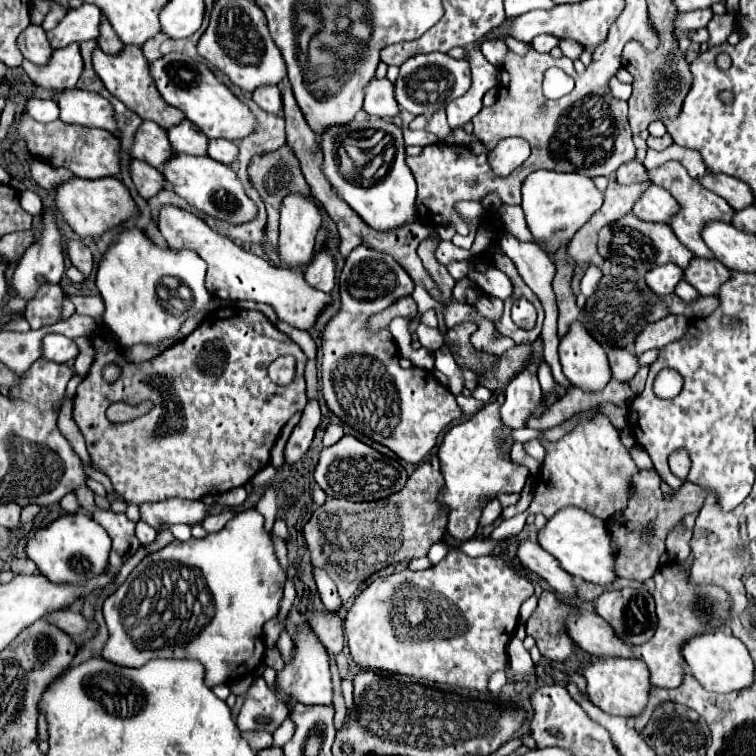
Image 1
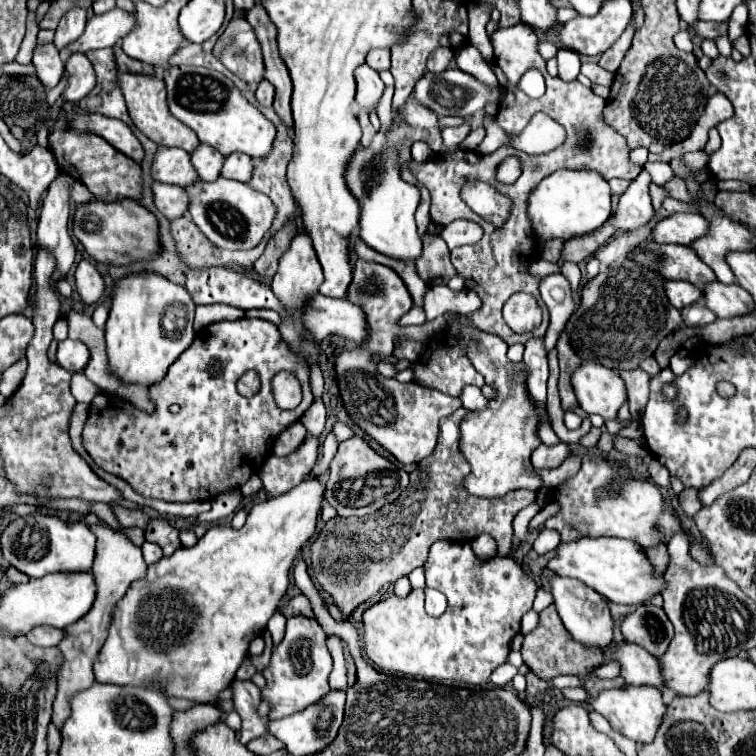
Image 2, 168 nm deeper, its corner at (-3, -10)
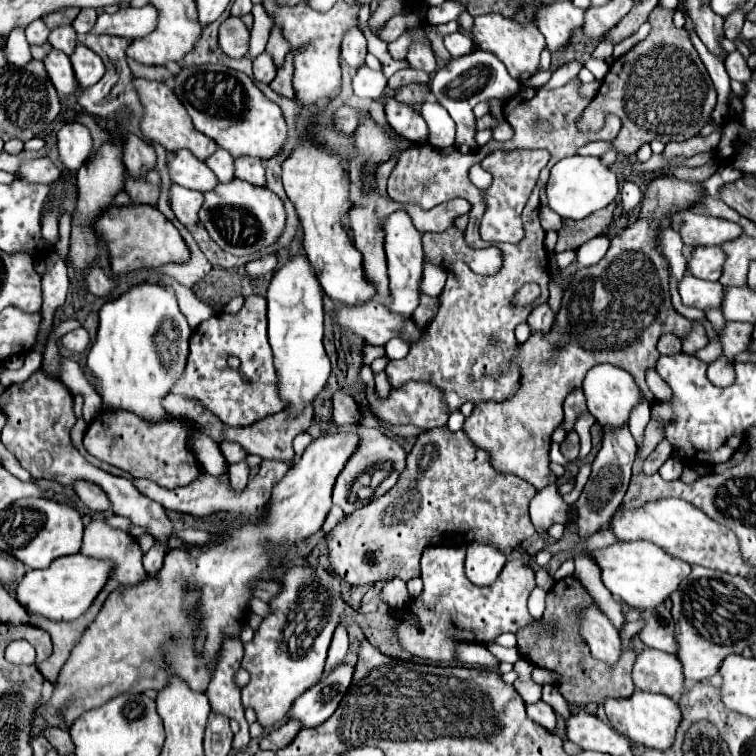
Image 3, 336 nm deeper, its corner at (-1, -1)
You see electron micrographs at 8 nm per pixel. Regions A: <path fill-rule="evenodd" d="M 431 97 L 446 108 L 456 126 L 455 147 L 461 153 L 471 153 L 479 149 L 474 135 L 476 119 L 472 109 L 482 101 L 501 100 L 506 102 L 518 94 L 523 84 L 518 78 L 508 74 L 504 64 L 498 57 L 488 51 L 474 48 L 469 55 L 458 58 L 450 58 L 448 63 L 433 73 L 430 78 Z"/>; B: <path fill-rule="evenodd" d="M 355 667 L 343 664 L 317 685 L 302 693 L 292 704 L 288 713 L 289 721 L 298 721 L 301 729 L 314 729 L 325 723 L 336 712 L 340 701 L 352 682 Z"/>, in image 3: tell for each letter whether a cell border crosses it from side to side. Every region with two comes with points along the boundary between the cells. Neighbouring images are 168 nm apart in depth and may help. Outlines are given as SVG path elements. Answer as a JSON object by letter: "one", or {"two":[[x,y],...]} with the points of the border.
{"A":"one","B":"one"}

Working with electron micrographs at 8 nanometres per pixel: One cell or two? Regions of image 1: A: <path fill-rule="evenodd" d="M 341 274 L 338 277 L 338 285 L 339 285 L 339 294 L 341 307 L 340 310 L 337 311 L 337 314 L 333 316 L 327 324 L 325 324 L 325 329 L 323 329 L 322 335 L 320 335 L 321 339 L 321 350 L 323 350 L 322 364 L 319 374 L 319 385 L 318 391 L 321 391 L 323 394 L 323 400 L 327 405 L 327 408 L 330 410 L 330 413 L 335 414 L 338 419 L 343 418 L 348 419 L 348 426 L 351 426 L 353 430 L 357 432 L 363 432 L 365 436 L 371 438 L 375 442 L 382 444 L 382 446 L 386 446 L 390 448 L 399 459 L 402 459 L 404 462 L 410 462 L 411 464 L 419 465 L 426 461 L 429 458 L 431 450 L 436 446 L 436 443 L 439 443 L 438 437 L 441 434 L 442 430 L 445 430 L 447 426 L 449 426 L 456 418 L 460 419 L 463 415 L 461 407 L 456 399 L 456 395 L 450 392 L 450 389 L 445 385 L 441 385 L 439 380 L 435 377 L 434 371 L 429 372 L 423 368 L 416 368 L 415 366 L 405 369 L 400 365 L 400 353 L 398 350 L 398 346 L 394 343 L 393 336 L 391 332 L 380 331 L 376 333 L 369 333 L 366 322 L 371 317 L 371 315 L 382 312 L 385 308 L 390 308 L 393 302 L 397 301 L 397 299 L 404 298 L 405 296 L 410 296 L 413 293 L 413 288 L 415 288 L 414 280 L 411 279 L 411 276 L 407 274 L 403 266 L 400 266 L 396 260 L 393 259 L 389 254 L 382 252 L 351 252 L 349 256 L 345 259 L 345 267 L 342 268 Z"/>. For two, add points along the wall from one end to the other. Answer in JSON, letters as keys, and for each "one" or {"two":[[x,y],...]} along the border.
{"A":"one"}

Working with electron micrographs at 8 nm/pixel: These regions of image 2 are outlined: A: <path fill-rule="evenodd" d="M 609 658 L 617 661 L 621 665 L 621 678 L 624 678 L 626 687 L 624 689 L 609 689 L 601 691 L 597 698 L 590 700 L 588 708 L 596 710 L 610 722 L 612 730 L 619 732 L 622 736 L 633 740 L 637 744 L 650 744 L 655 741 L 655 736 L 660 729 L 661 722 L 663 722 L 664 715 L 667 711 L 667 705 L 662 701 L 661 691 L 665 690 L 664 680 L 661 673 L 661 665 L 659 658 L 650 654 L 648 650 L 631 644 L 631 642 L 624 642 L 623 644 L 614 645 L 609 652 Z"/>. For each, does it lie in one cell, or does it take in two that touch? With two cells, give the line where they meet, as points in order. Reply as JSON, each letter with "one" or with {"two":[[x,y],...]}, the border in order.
{"A":{"two":[[627,685],[651,685],[661,690]]}}

